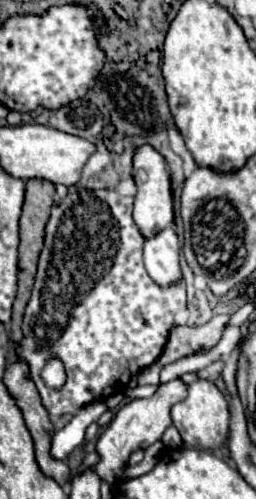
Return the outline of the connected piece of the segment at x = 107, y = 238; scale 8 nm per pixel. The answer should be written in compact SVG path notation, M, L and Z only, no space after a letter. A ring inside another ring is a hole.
M71 189L65 199L55 201L45 229L45 247L41 249L33 295L25 309L23 339L17 345L17 353L29 363L31 379L51 415L73 415L93 401L125 393L129 381L159 359L175 327L175 315L187 310L185 281L179 279L167 287L157 285L143 265L141 247L143 235L133 221L133 197L119 197L109 189ZM51 355L57 355L67 371L67 383L61 391L49 389L41 379L41 369Z

